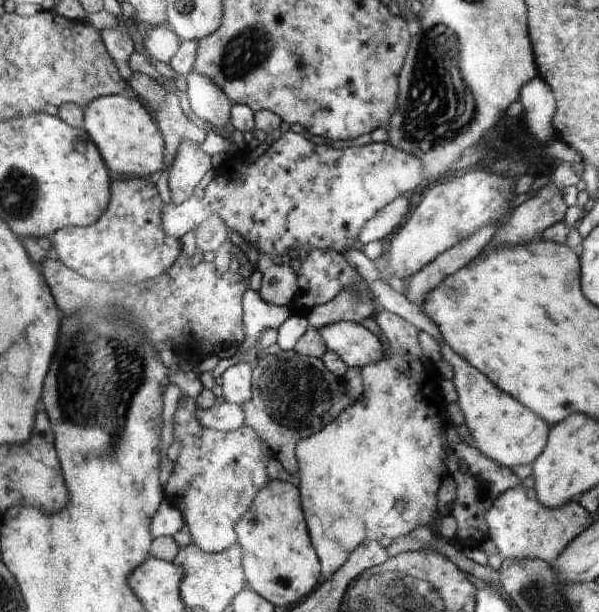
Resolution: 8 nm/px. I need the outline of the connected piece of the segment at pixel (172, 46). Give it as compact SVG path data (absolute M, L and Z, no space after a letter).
M168 25L144 27L142 30L147 56L168 64L181 43L177 34Z

